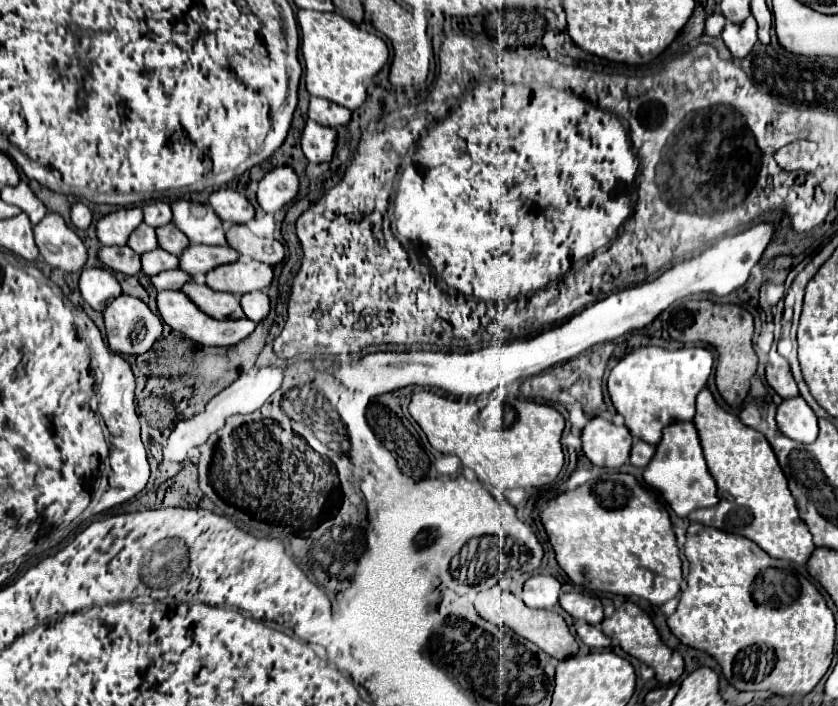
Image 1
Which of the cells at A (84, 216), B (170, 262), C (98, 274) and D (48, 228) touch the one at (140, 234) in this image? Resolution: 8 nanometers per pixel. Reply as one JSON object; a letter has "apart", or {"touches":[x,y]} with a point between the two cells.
{"A":"apart","B":{"touches":[150,250]},"C":"apart","D":"apart"}

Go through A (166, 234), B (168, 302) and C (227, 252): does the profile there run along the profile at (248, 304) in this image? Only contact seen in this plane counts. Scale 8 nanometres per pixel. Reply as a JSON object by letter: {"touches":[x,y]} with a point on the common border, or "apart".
{"A":"apart","B":{"touches":[251,320]},"C":"apart"}

